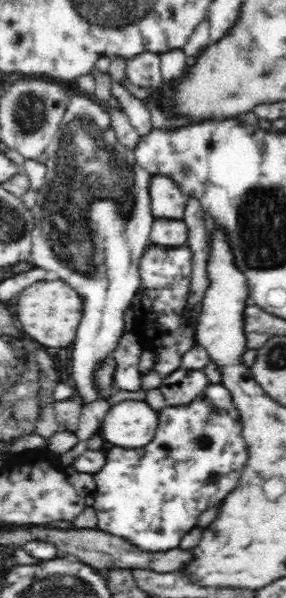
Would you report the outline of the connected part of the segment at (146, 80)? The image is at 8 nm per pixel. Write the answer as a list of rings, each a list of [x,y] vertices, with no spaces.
[[[145,52],[127,61],[126,76],[132,85],[157,88],[165,80],[161,74],[160,54]]]

